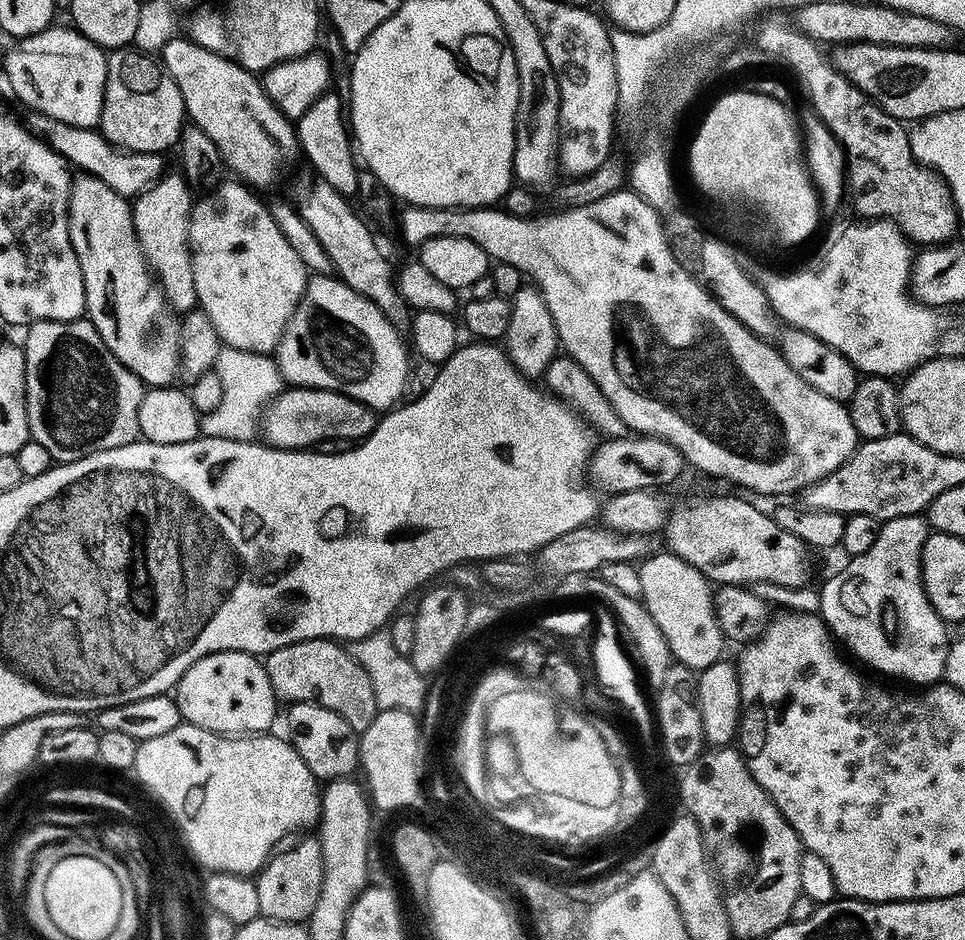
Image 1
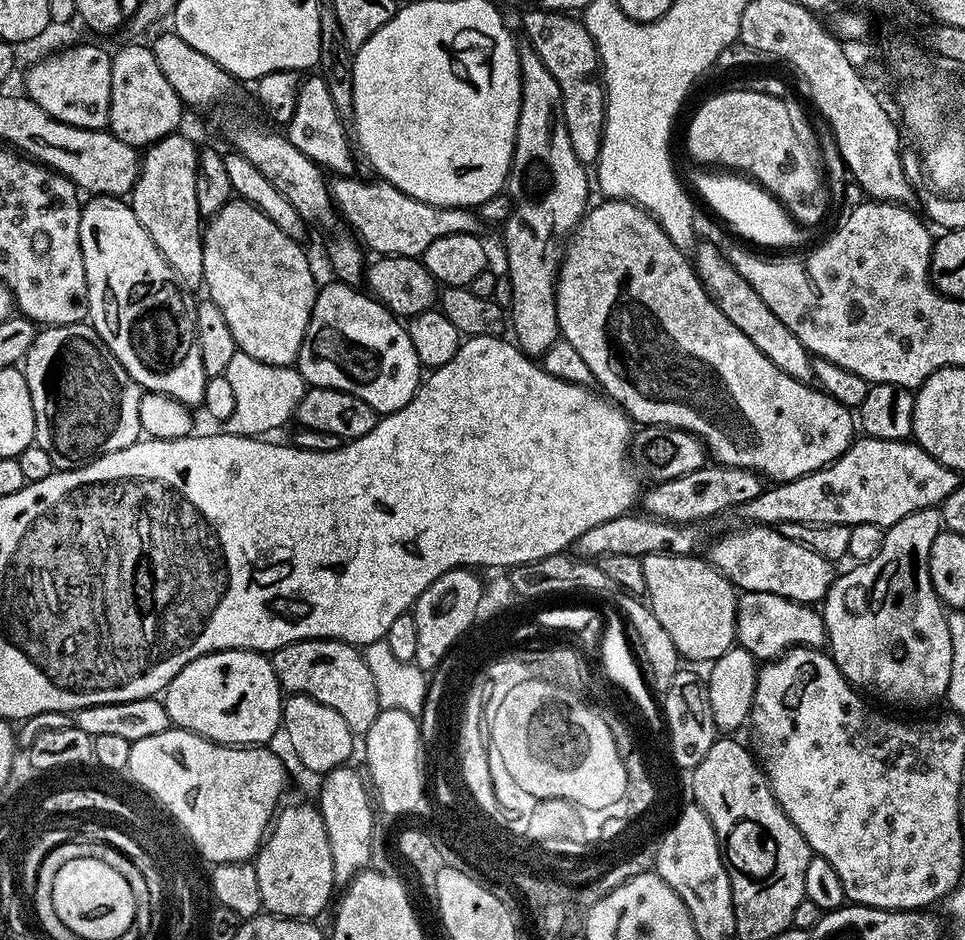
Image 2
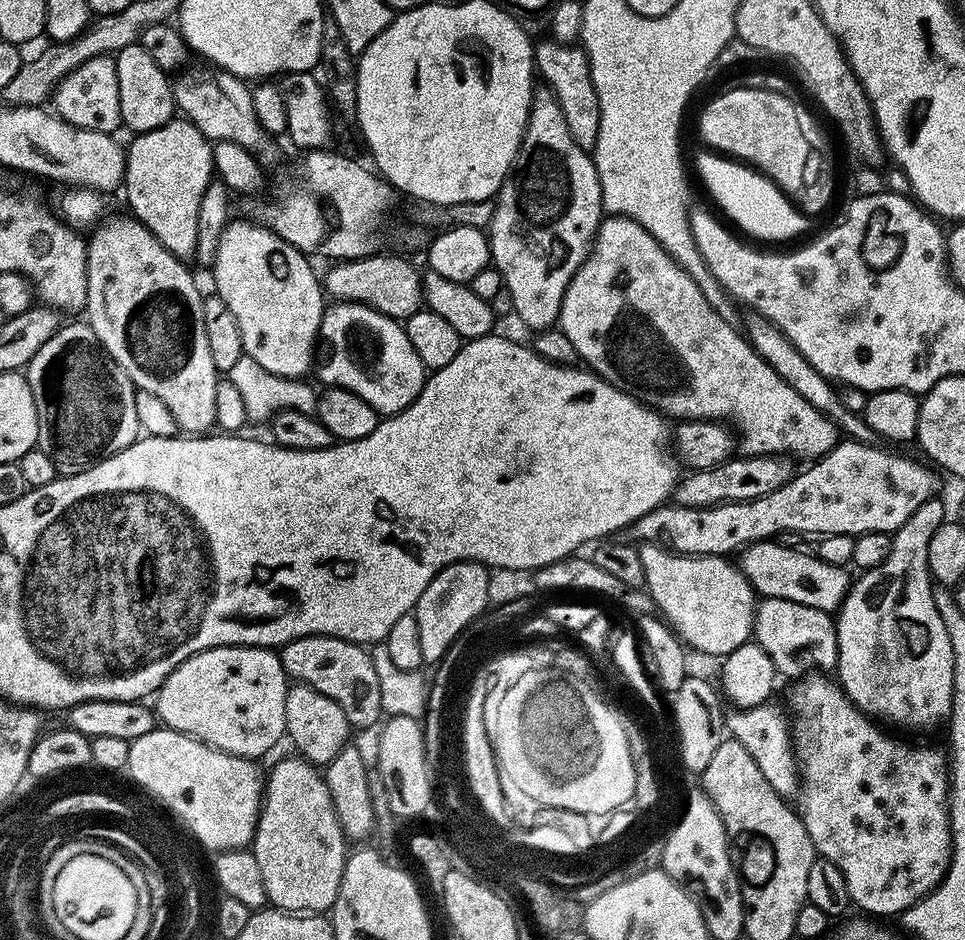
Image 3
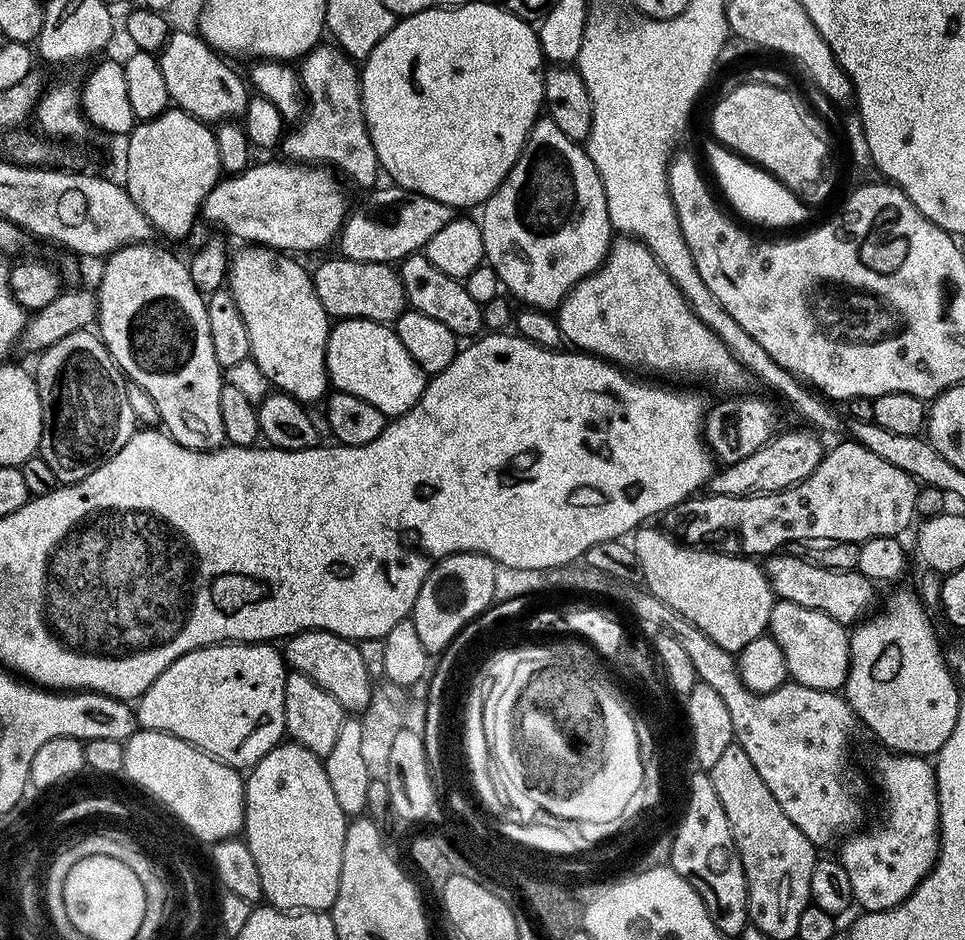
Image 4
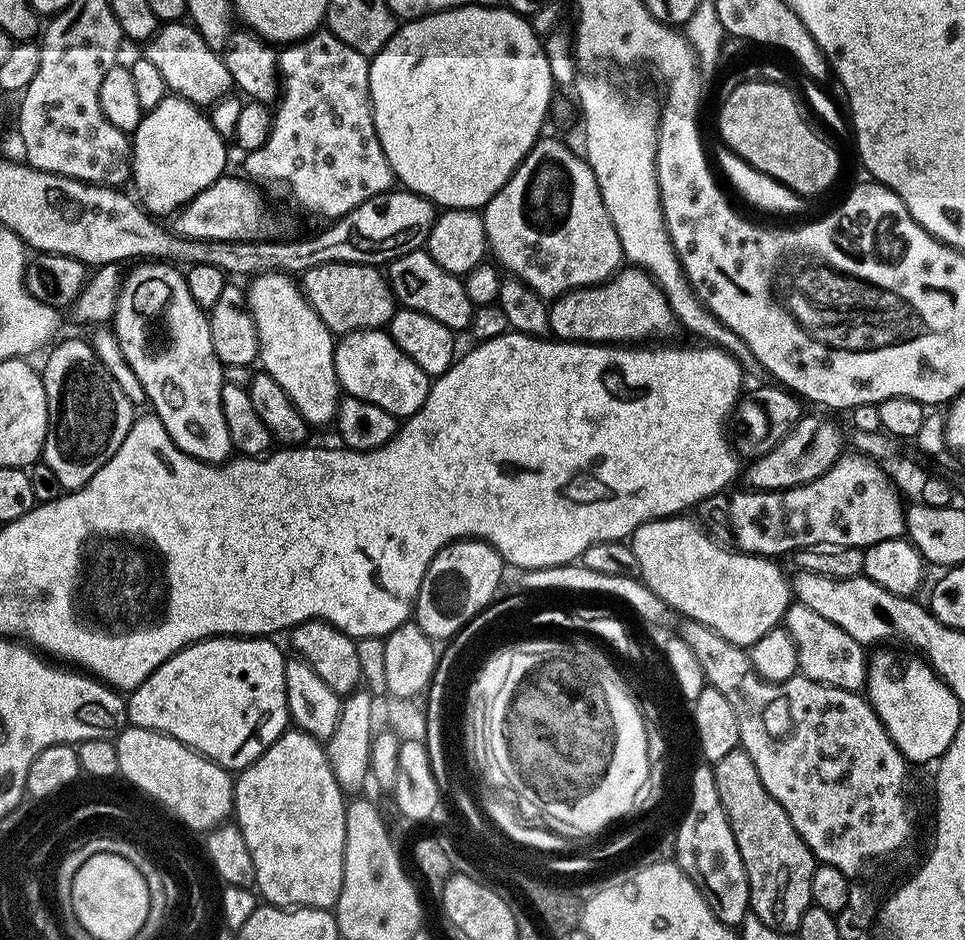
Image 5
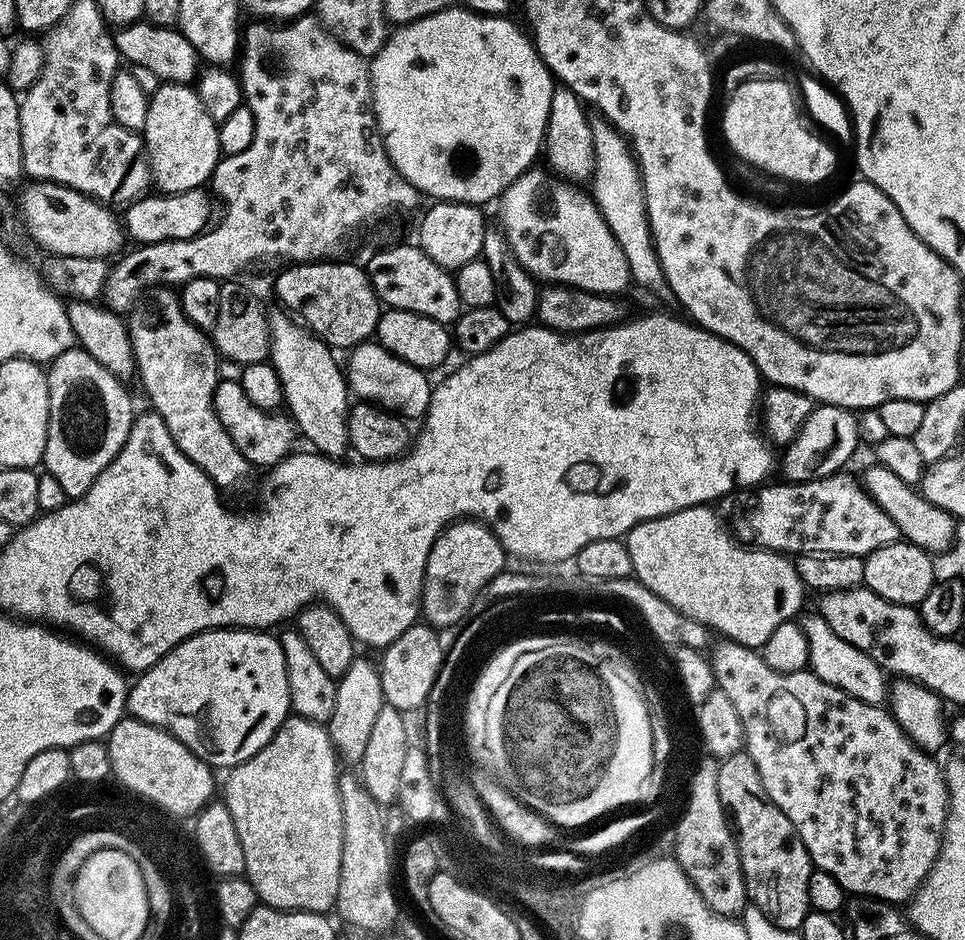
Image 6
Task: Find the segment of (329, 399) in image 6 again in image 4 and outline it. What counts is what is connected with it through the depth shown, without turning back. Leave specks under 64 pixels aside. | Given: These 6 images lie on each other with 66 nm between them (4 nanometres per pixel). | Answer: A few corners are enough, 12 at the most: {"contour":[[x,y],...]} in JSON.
{"contour":[[241,248],[226,284],[269,385],[330,388],[330,317],[299,259]]}

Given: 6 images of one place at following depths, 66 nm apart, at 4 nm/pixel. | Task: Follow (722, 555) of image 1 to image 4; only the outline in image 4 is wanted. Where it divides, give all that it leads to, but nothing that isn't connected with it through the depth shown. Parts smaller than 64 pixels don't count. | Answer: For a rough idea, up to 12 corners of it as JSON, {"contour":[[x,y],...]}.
{"contour":[[773,554],[762,564],[779,599],[845,626],[869,611],[860,571]]}

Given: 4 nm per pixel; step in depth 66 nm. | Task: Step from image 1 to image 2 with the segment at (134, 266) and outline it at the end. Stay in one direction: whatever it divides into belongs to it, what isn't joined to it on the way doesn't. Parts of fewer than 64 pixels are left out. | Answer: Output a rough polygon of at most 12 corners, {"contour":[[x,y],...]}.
{"contour":[[83,201],[88,320],[141,389],[209,382],[196,314],[131,203]]}

